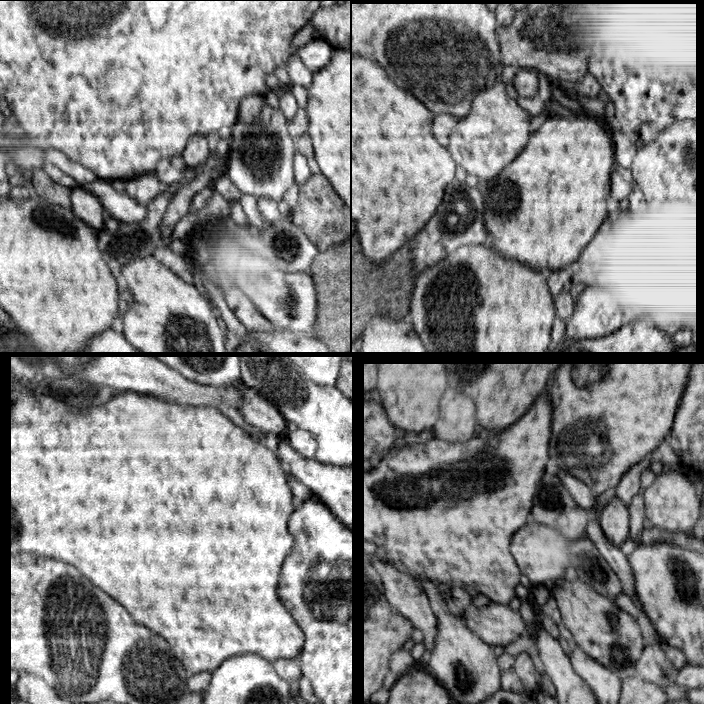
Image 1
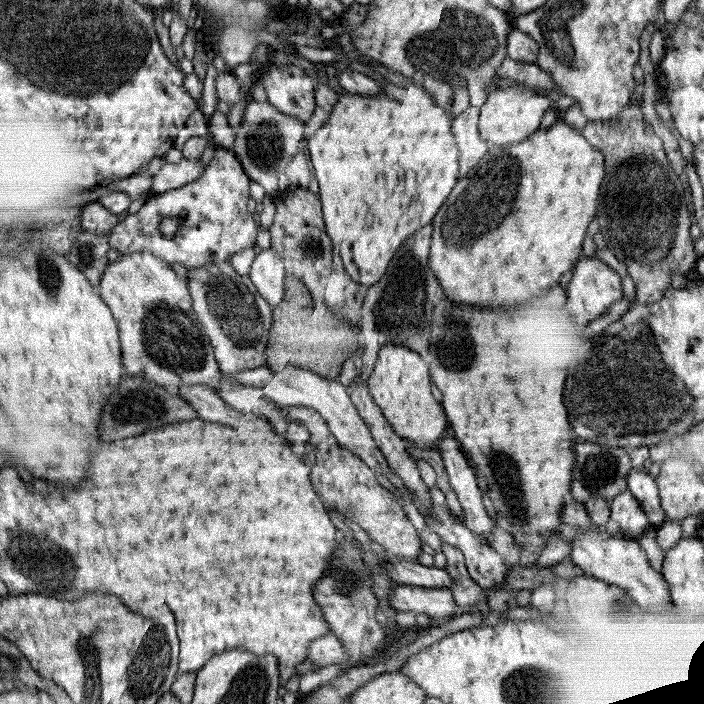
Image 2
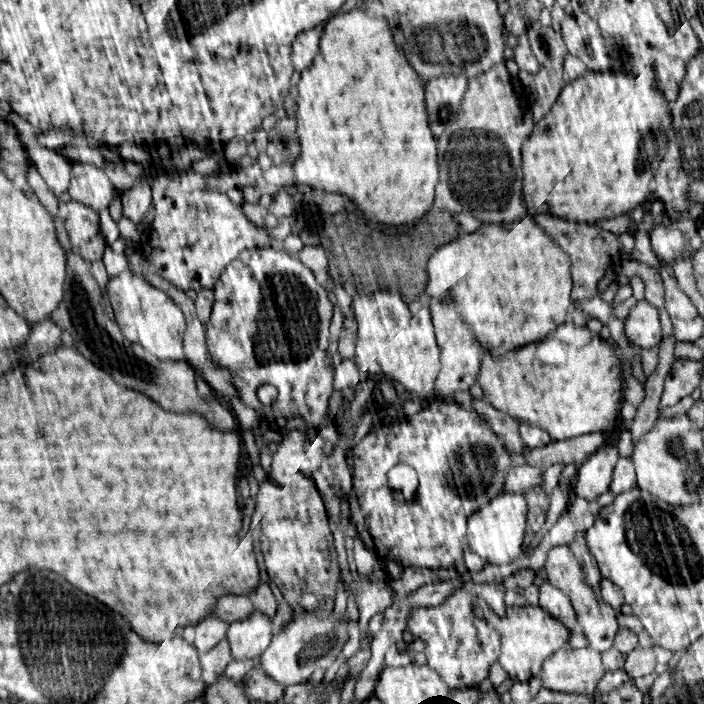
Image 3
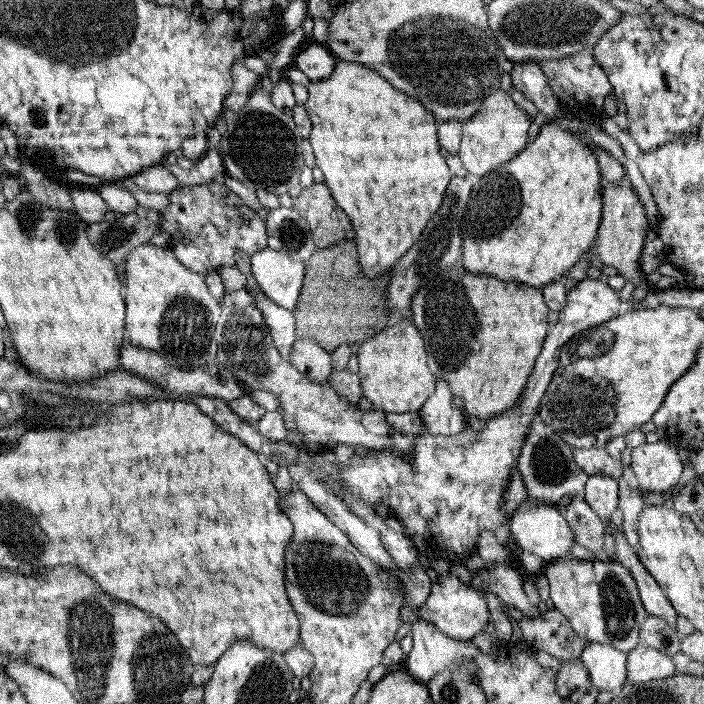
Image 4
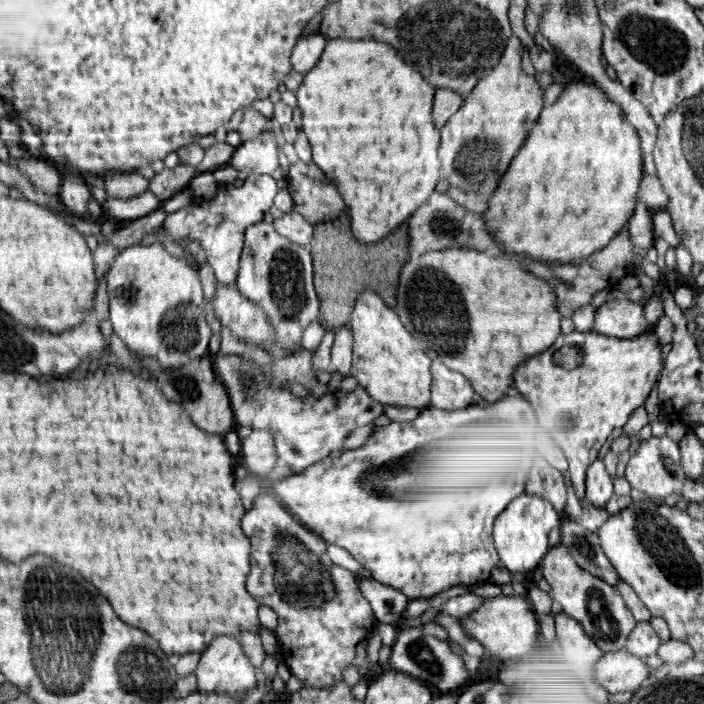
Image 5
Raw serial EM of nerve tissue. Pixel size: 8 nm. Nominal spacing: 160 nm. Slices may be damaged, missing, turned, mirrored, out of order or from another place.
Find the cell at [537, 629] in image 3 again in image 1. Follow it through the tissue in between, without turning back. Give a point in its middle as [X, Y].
[497, 625]

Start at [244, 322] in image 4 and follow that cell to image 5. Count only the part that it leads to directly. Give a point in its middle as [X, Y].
[309, 429]

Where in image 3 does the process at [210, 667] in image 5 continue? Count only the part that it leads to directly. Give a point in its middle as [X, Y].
[247, 638]

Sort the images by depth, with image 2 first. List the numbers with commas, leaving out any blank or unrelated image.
2, 4, 1, 5, 3

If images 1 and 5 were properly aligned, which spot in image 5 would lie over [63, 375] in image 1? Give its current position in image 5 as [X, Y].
[41, 368]

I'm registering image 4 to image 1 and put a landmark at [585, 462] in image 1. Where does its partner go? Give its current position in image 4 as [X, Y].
[573, 427]

